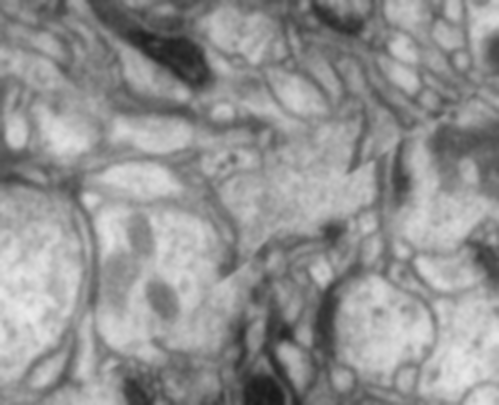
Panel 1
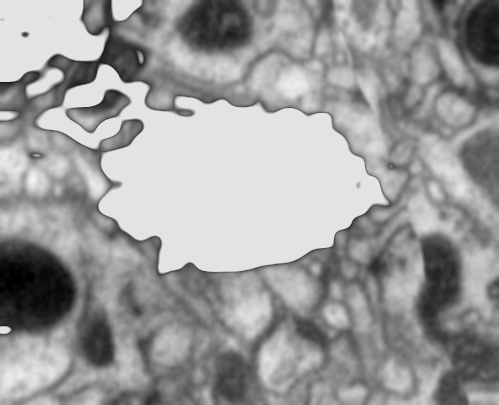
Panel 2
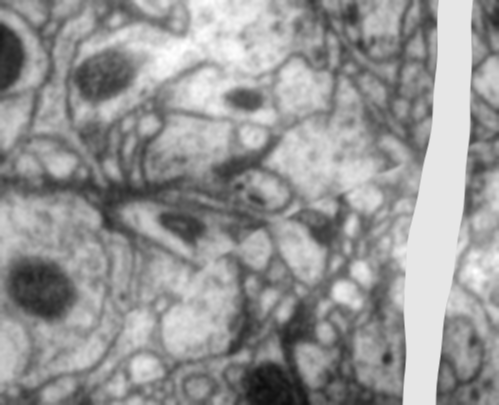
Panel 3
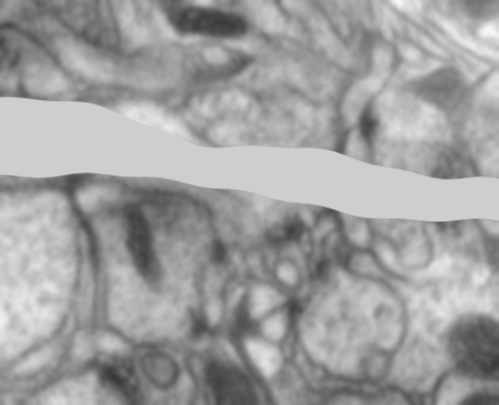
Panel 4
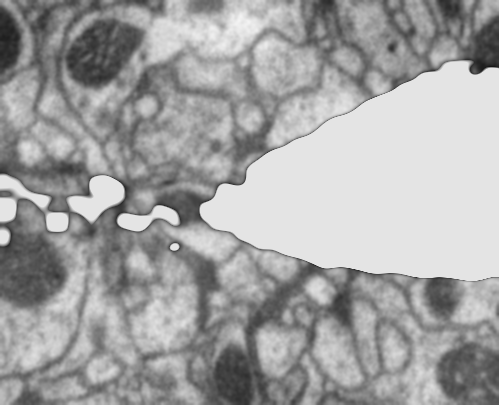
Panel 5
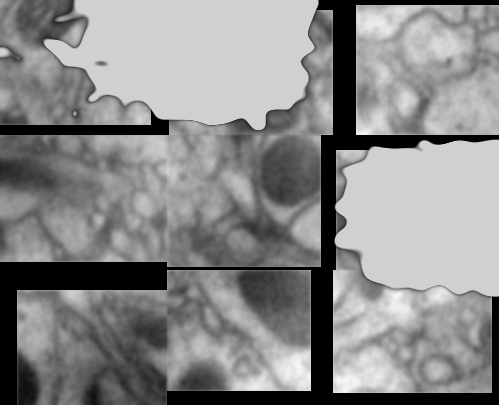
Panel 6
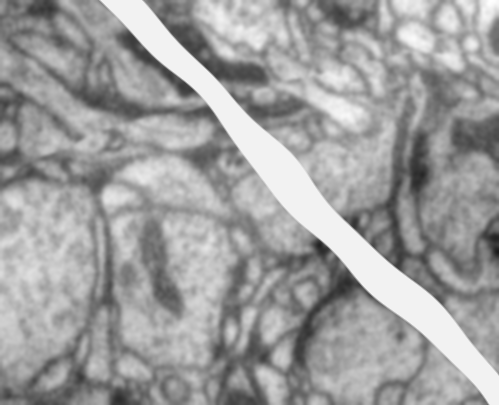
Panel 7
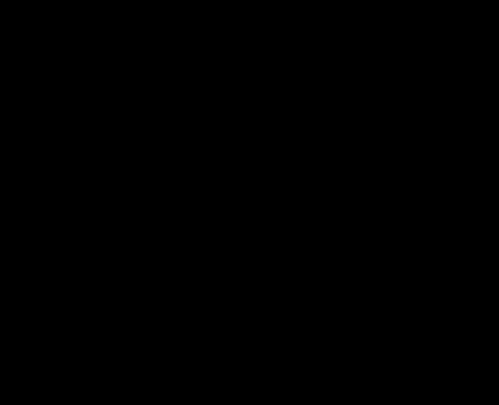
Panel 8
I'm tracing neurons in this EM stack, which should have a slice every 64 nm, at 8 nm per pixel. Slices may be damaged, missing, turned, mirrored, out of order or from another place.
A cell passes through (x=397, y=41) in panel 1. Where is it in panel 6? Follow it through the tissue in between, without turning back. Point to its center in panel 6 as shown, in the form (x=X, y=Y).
(x=241, y=188)

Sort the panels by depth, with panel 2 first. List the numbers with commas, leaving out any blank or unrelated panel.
2, 6, 5, 3, 4, 7, 1

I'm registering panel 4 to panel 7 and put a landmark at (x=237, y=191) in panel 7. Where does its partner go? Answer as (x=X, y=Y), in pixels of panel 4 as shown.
(x=214, y=132)

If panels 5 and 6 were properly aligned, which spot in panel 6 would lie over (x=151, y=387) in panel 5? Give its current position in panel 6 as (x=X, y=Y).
(x=424, y=342)

